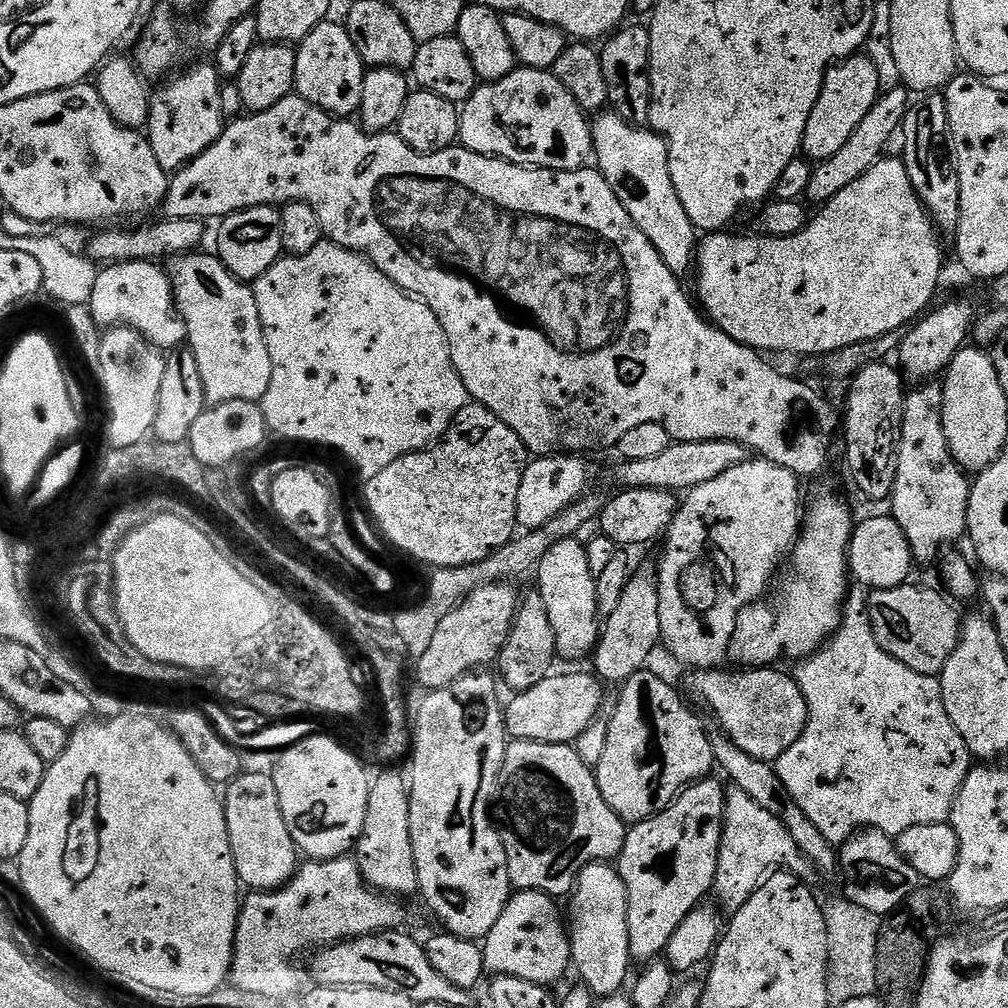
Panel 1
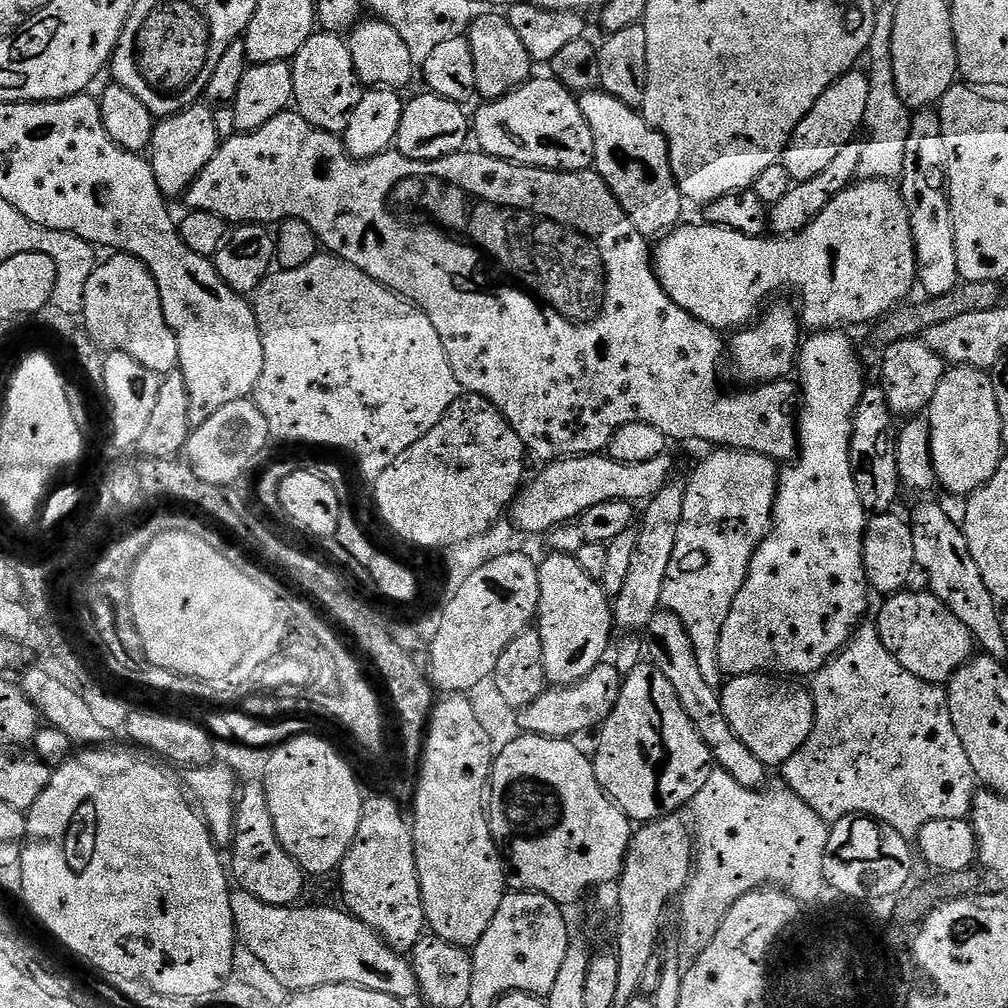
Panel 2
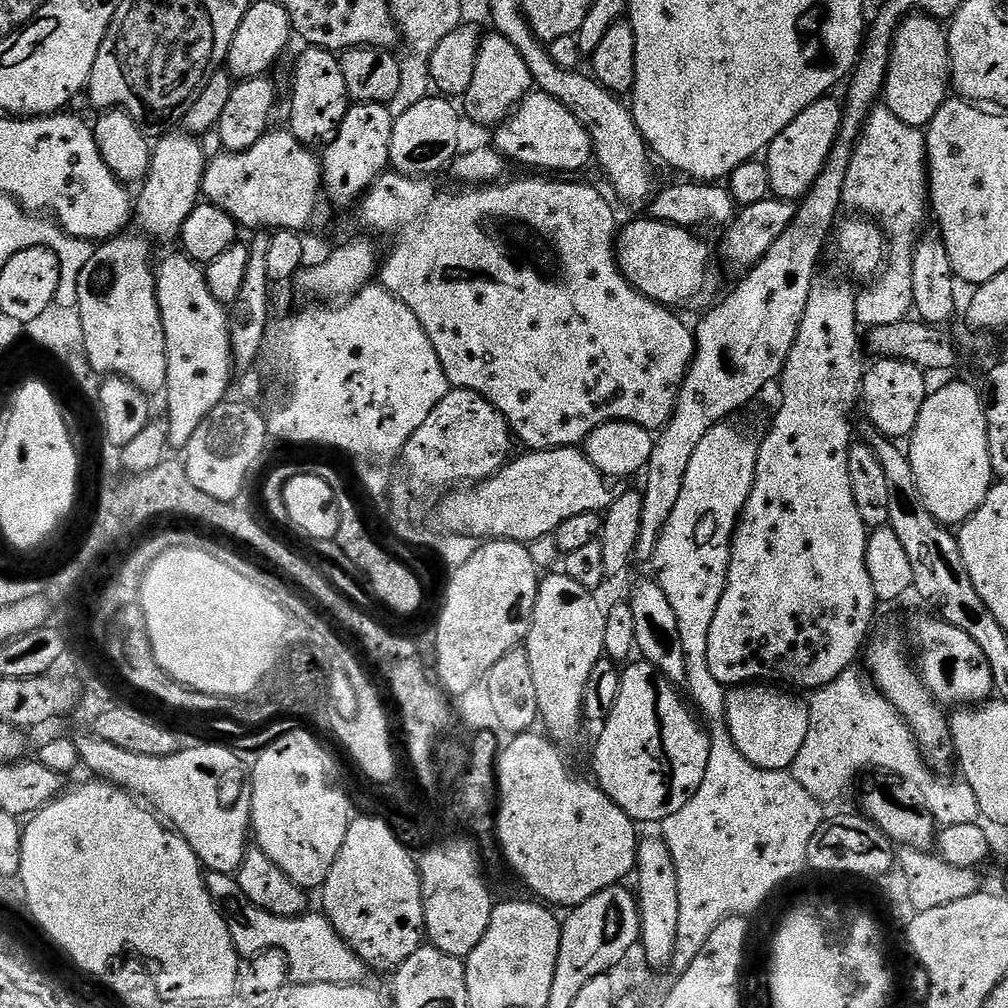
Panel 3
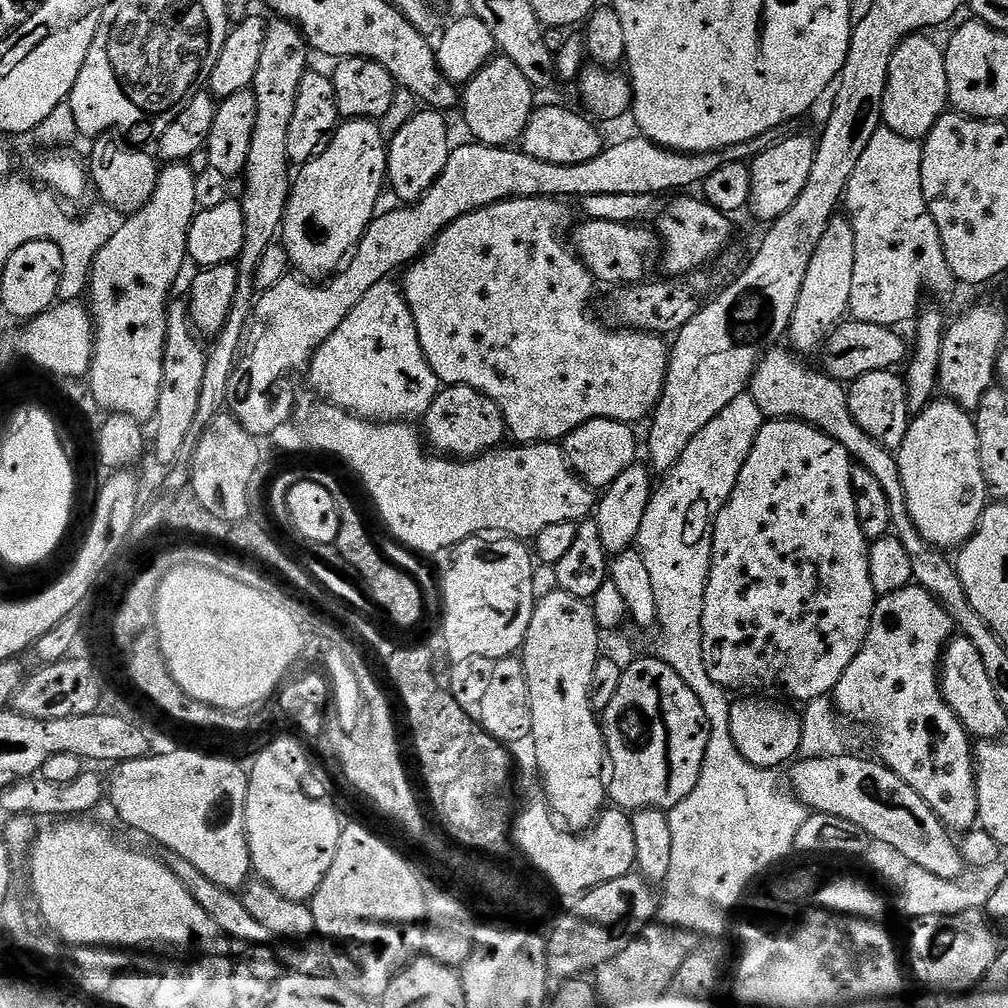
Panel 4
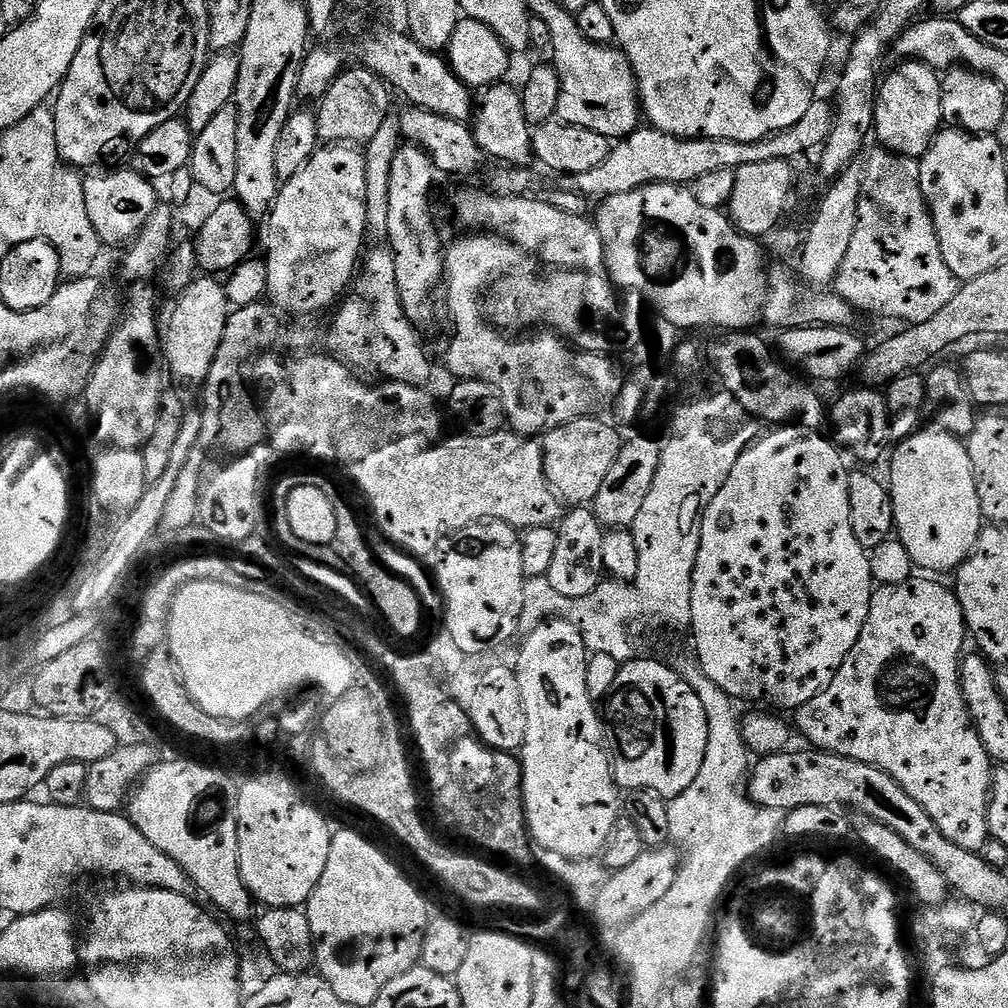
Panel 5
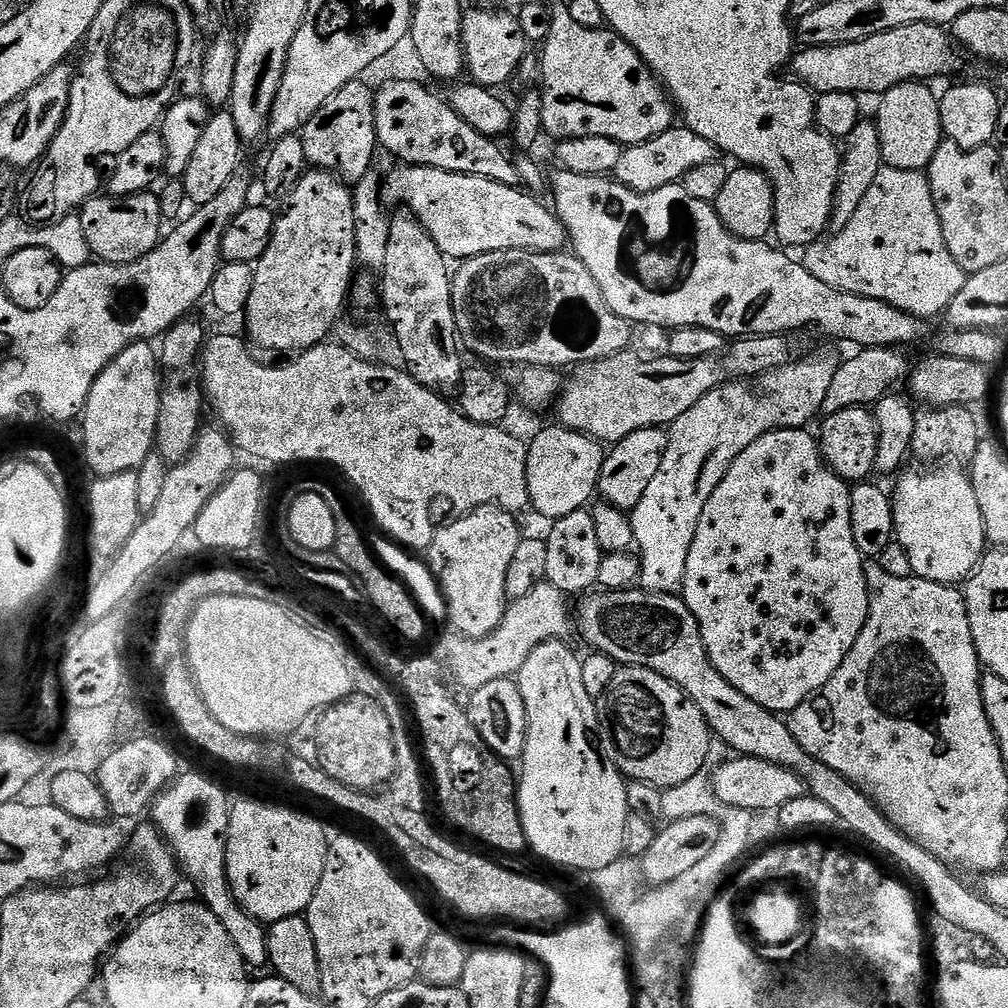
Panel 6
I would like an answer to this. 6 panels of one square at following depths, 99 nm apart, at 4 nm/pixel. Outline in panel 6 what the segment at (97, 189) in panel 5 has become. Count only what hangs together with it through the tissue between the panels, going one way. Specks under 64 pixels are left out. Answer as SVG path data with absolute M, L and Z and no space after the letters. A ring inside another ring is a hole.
M152 190L129 196L97 194L84 203L78 215L84 227L89 253L106 264L129 264L138 258L146 258L146 254L153 252L160 244L160 227L166 224L159 195Z

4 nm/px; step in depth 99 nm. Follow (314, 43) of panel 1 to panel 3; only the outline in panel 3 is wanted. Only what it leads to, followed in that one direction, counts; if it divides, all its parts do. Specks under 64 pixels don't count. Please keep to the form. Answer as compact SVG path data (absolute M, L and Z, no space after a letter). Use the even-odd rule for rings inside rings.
M311 46L296 60L296 73L292 76L292 124L290 130L298 142L316 150L336 137L350 107L346 79L342 74L341 57L324 48Z

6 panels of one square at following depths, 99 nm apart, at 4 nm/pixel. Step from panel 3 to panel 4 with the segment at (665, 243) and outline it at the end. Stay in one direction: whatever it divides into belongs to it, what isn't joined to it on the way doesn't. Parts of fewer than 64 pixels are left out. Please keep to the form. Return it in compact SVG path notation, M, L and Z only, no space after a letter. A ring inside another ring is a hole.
M585 219L583 223L580 229L579 227L575 229L577 232L574 251L601 285L636 286L647 277L644 275L648 272L648 259L652 256L653 233L651 231L648 233L644 226L636 224L589 219Z

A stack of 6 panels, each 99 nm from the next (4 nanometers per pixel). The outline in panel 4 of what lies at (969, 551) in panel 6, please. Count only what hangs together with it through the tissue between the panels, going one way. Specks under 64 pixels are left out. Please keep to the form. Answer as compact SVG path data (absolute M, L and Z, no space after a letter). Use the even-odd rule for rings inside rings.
M947 398L933 399L928 407L911 417L906 438L895 453L898 470L902 476L902 490L906 494L906 506L918 534L937 550L959 549L974 533L984 509L990 503L990 489L982 474L980 439L976 433L976 421Z

